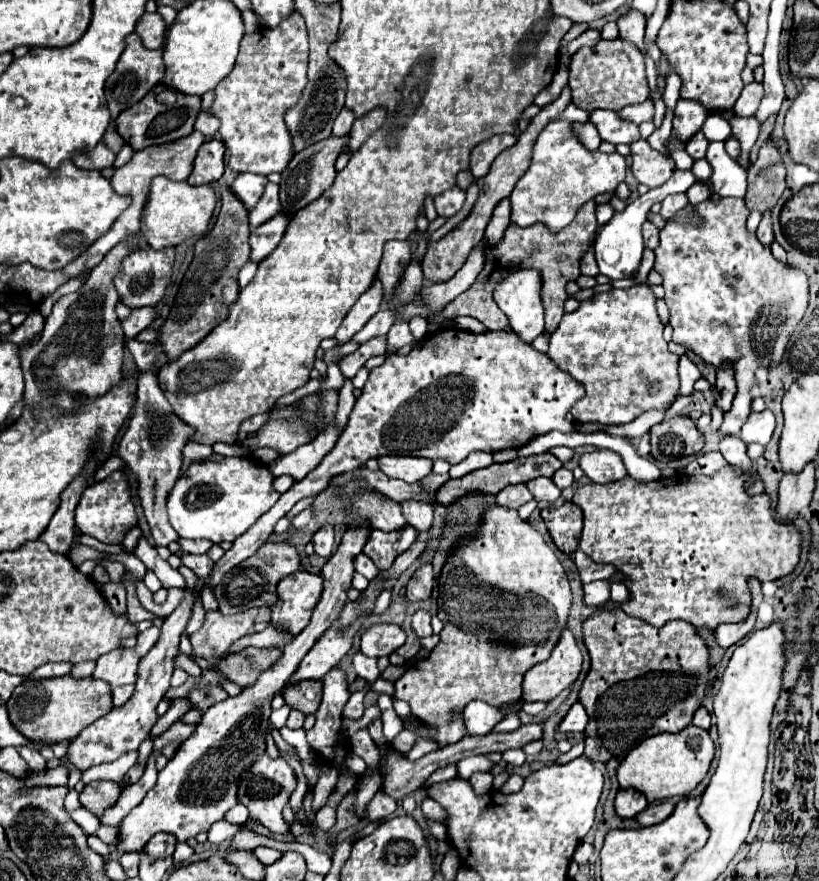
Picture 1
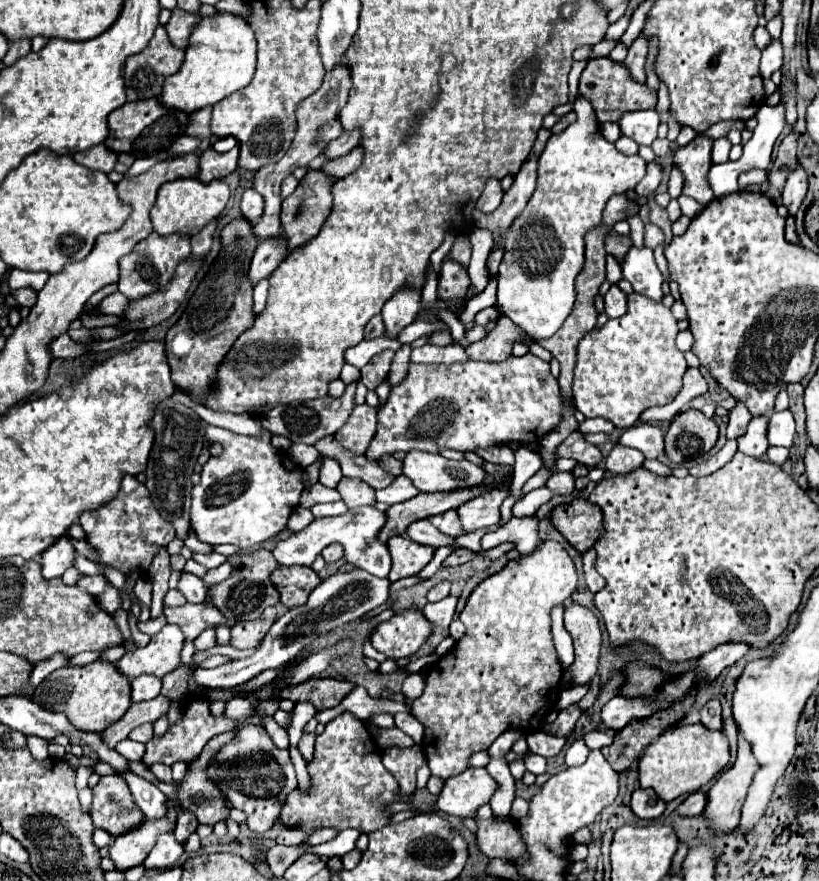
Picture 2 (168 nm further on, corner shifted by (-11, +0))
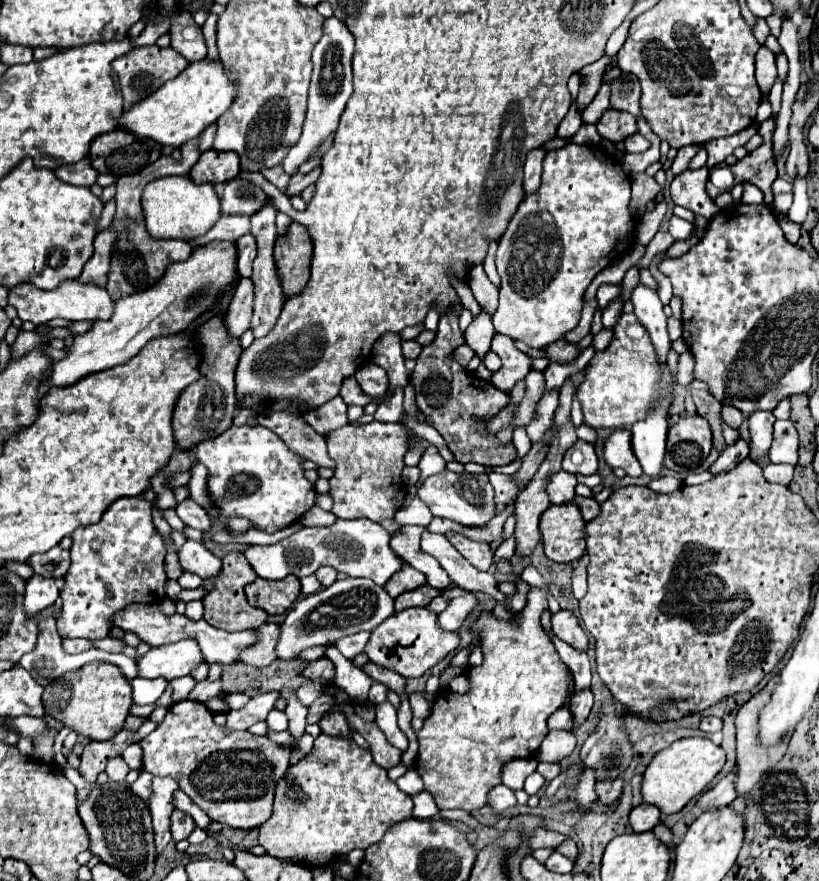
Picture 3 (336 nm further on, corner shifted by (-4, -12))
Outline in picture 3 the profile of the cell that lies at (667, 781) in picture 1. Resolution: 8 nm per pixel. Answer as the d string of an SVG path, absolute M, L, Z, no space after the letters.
M683 738L673 742L669 748L655 754L643 774L643 798L647 804L655 804L663 814L683 810L705 786L719 774L725 764L725 752L721 746L707 738Z

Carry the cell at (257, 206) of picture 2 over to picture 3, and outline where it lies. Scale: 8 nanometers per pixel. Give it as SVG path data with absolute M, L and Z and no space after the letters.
M221 216L217 224L203 236L193 238L193 246L209 244L211 240L237 240L249 232L249 218L247 216Z

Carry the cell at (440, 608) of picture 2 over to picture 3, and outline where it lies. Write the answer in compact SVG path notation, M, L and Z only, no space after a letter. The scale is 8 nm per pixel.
M473 594L453 598L449 602L449 606L439 614L439 624L445 630L459 630L463 626L463 622L467 620L467 616L475 610L475 606L477 606L477 598Z

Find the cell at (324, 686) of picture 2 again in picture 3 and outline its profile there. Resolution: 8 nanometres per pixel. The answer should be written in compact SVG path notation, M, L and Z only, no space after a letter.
M333 712L333 714L327 714L323 716L323 720L319 722L323 734L337 734L337 736L345 736L345 738L351 738L349 734L349 724L343 716L343 712Z

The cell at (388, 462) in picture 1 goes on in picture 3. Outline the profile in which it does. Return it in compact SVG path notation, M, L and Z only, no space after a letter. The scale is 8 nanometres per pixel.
M405 466L403 470L403 480L405 484L413 484L417 486L417 494L419 498L429 504L433 516L439 518L447 518L453 520L461 526L487 526L489 520L495 516L495 500L493 500L493 486L487 478L487 472L483 474L469 474L469 472L449 472L443 470L439 474L433 474L425 480L421 480L419 476L419 468L417 466Z

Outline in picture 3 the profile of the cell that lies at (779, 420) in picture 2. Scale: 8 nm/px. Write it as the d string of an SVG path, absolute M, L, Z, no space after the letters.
M791 420L775 422L775 434L773 434L769 458L773 464L795 466L799 462L799 434Z

